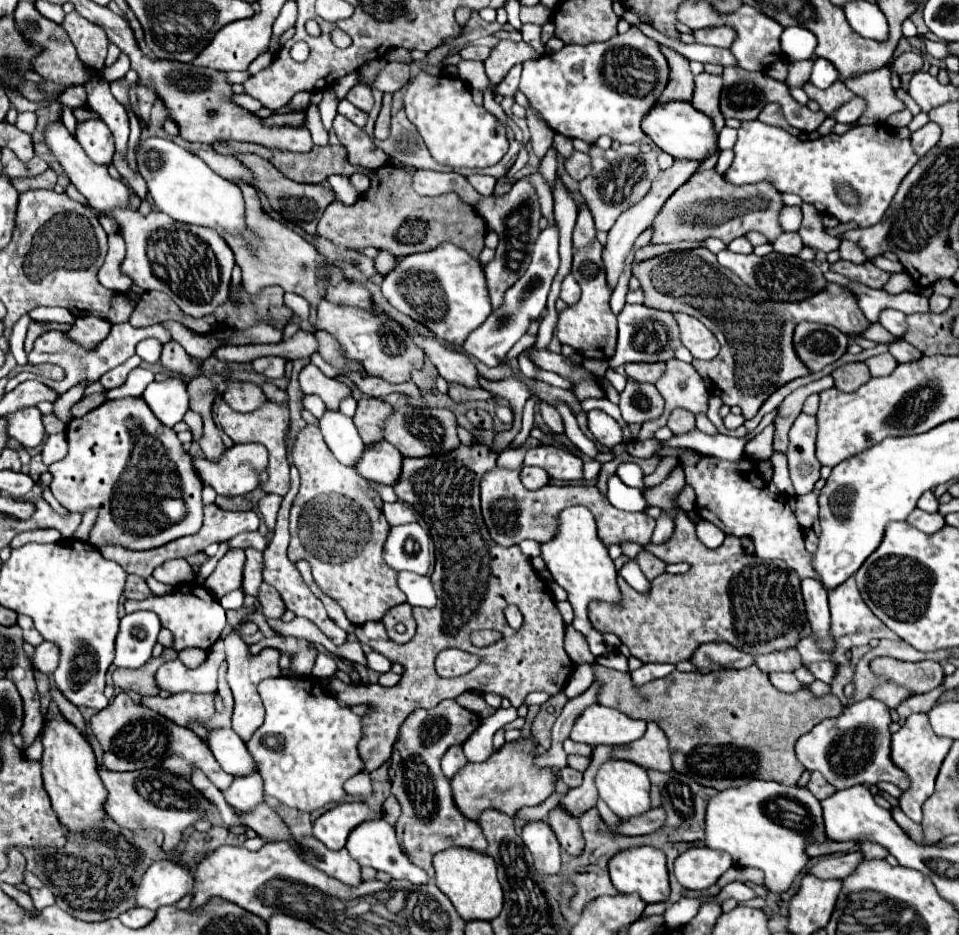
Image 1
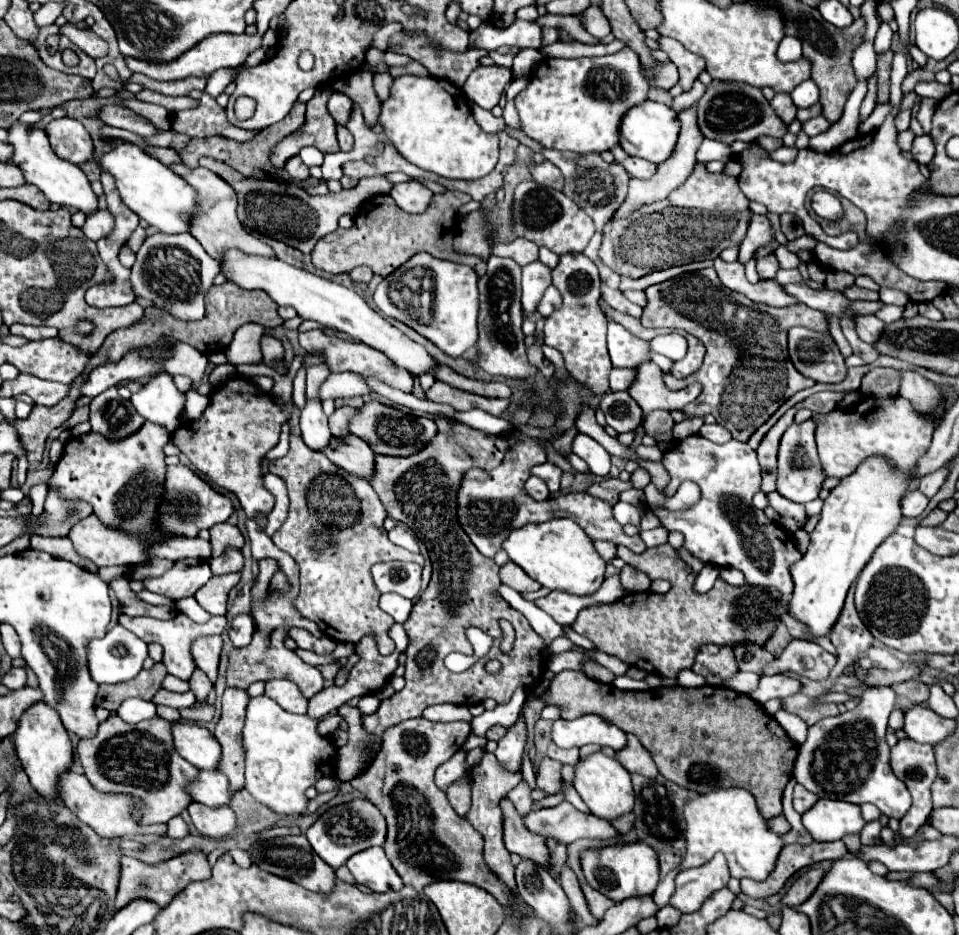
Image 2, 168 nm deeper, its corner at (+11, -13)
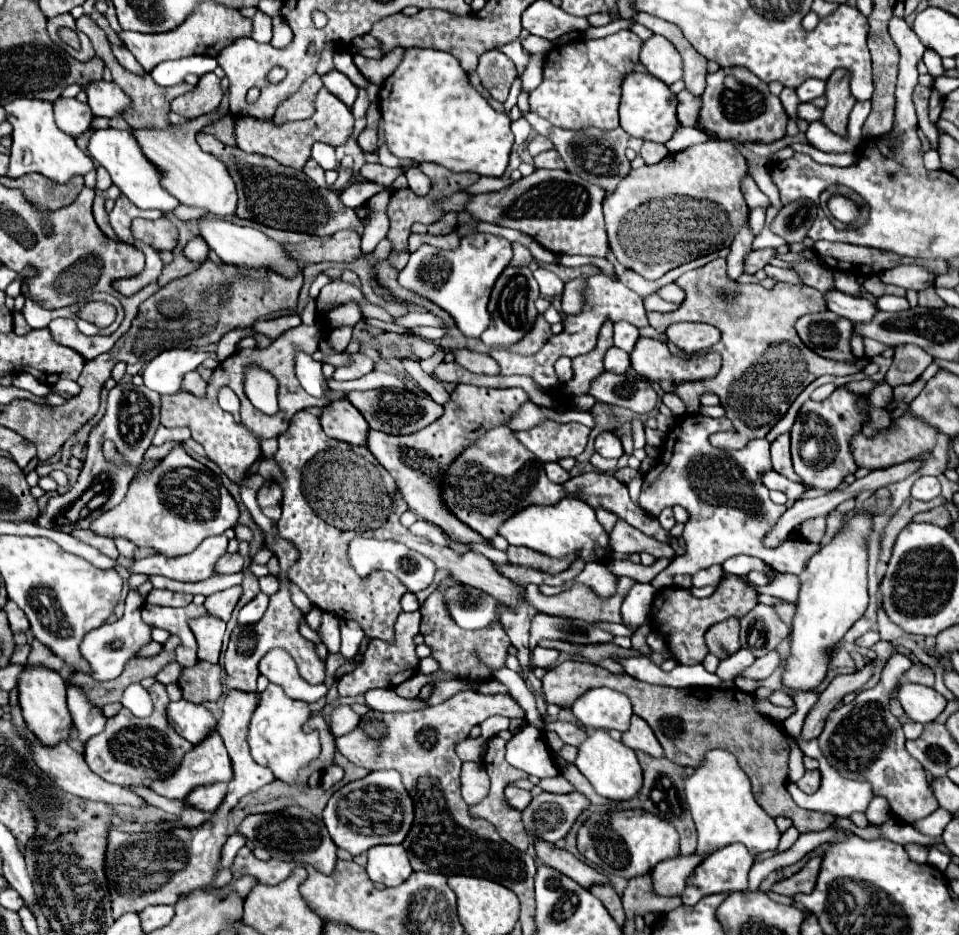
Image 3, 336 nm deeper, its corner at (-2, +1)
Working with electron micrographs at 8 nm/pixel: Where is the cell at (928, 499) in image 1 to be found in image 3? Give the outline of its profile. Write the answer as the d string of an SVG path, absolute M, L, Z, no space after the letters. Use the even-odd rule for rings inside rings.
M920 476L912 486L912 496L916 500L932 500L940 496L940 482L934 476Z

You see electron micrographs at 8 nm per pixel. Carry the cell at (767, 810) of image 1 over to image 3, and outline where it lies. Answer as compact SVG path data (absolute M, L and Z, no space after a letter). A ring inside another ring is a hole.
M710 750L702 764L694 770L694 774L684 778L686 800L698 830L698 852L714 852L728 844L740 842L750 854L760 854L768 850L776 850L780 832L770 818L754 800L750 790L750 780L738 766L734 754L726 750Z

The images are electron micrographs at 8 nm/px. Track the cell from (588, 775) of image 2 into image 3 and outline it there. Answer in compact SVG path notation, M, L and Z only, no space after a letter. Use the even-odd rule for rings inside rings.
M594 730L588 738L578 746L576 762L578 770L590 780L594 790L610 800L628 800L638 794L642 788L642 768L638 766L636 752L622 742L616 742L606 730Z

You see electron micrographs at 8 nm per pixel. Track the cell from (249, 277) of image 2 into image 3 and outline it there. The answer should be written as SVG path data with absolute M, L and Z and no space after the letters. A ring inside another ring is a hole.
M214 216L200 218L198 226L200 226L202 238L222 258L222 262L230 262L234 266L246 266L246 268L266 268L266 270L274 270L284 276L294 276L298 270L296 262L290 256L286 256L282 244L264 236L260 230L254 230L248 226L238 226L238 224L232 224L222 218L214 218Z

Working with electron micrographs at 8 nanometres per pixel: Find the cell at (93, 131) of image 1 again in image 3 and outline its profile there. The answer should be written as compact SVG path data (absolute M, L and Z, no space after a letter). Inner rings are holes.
M58 98L52 102L54 106L54 118L60 130L70 134L72 138L78 138L90 128L92 114L88 104L78 102L76 98Z

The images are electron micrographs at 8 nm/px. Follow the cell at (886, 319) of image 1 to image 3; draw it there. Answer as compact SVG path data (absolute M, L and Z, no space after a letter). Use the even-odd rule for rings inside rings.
M830 290L824 294L826 308L832 310L834 314L848 318L850 322L868 322L878 310L874 304L870 304L866 298L860 296L848 296L838 290Z

